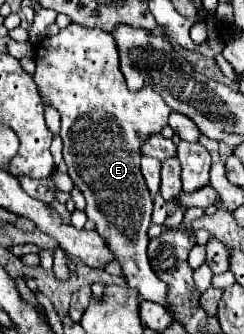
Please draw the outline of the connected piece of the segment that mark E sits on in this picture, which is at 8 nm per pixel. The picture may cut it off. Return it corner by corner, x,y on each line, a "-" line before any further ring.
71,24
59,34
47,36
37,44
35,62
37,62
37,72
33,78
37,88
43,88
43,102
51,102
51,106
61,116
63,160
69,166
69,176
73,178
75,186
83,192
87,200
87,208
85,208
87,218
95,222
95,230
105,238
107,246
113,250
117,262
123,268
125,282
137,288
141,298
165,306
167,286
155,276
147,258
147,244
149,244
147,228
151,226
153,200
145,186
139,162
143,156
141,146
145,138
159,134
167,126
169,114
173,110
169,110
165,100
157,92
153,92
151,86
145,86
139,92
127,90
125,78
119,68
117,42
105,30

